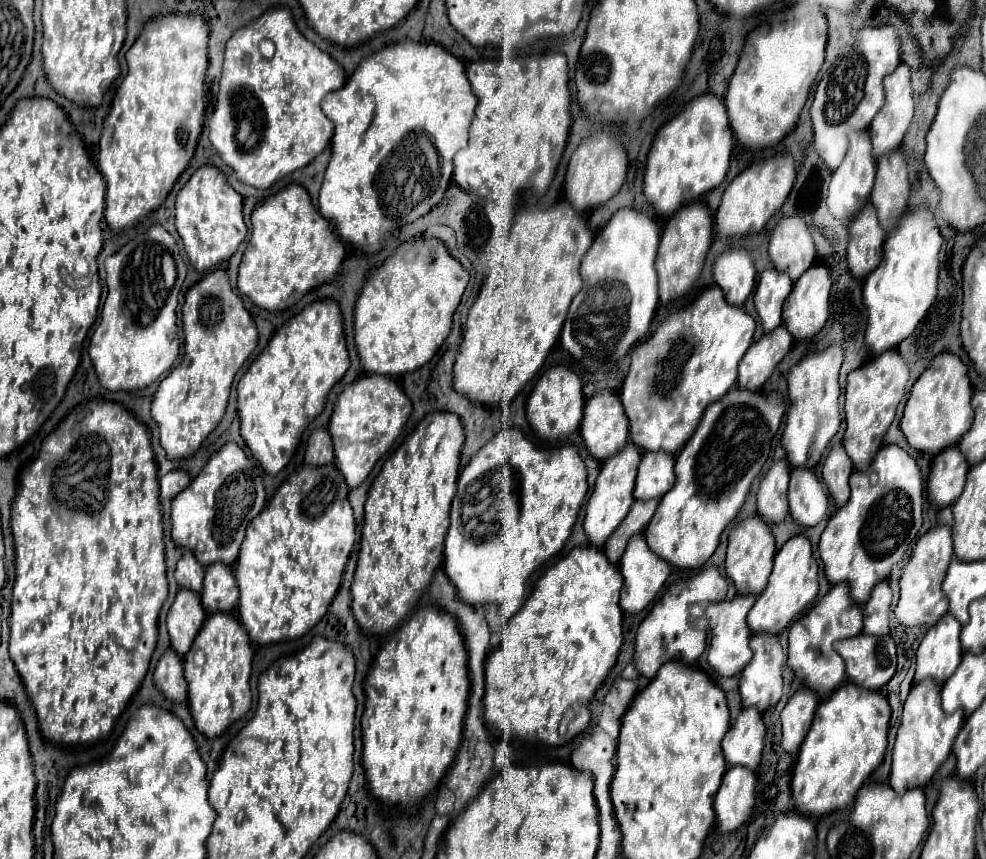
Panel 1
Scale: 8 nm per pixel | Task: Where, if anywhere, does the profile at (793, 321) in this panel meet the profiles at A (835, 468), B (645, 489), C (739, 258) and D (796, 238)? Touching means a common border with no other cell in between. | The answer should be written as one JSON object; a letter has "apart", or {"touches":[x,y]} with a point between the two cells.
{"A":"apart","B":"apart","C":"apart","D":{"touches":[803,272]}}

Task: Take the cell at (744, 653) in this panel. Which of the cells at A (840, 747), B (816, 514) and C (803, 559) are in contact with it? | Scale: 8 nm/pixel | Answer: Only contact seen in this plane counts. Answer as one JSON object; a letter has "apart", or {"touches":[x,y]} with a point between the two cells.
{"A":"apart","B":"apart","C":{"touches":[747,616]}}

